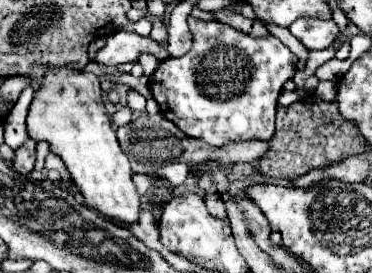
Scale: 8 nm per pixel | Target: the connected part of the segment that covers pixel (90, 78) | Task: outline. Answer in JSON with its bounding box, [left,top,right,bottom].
[27,69,141,225]

